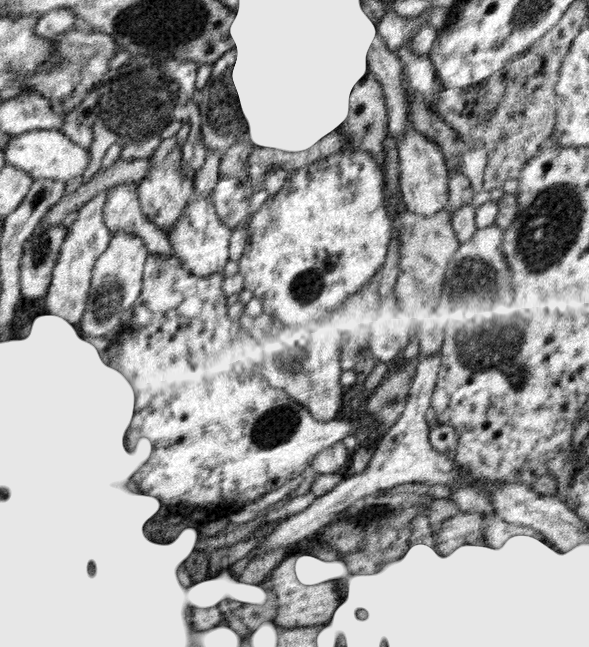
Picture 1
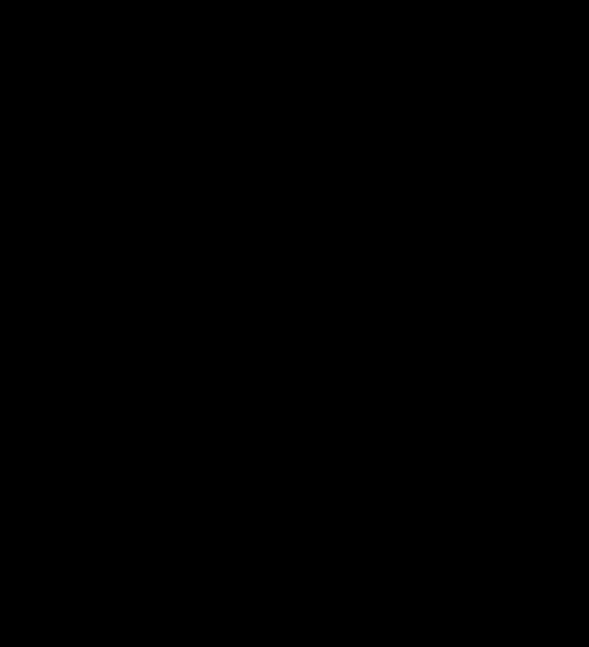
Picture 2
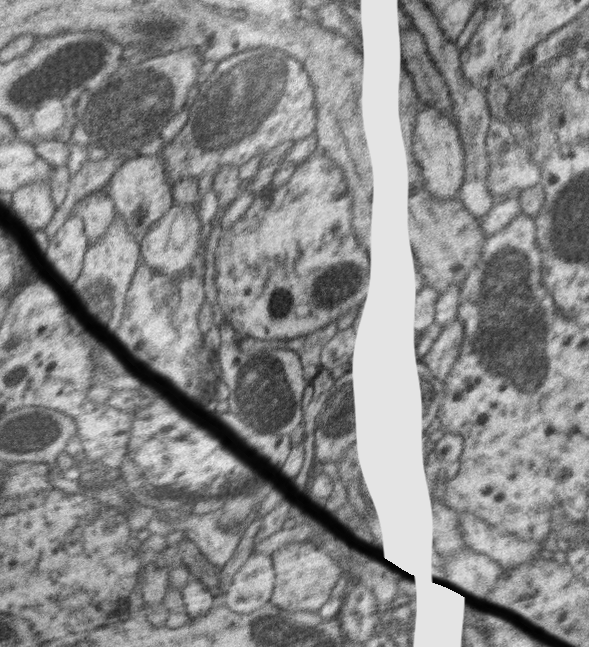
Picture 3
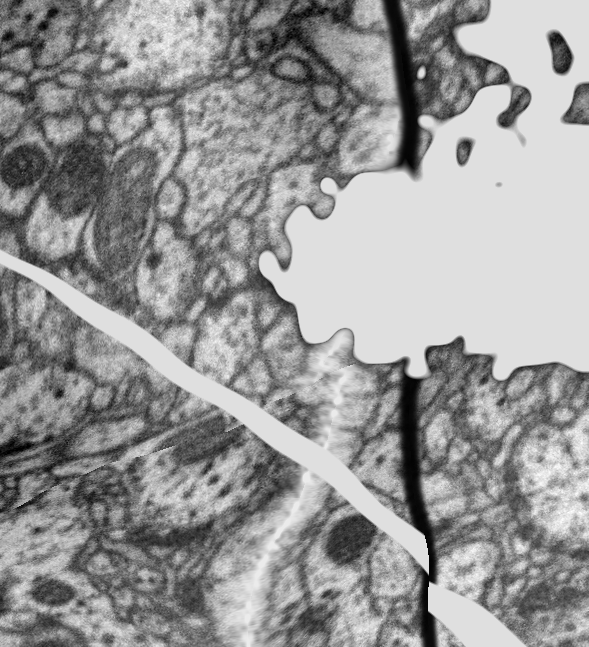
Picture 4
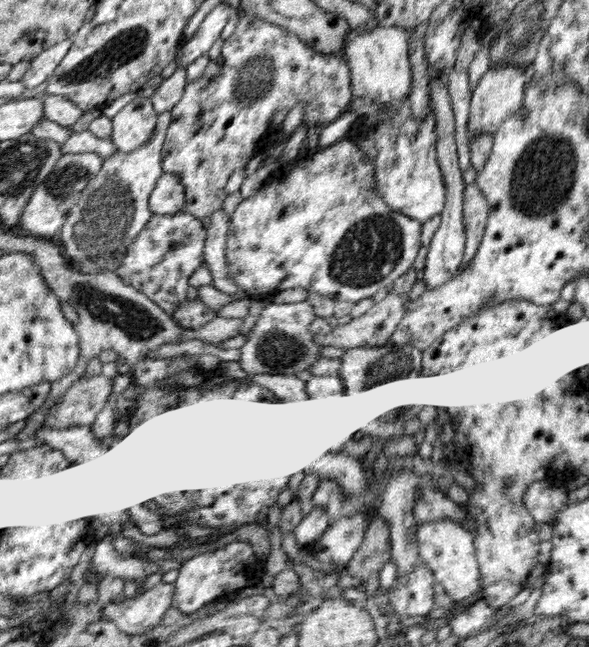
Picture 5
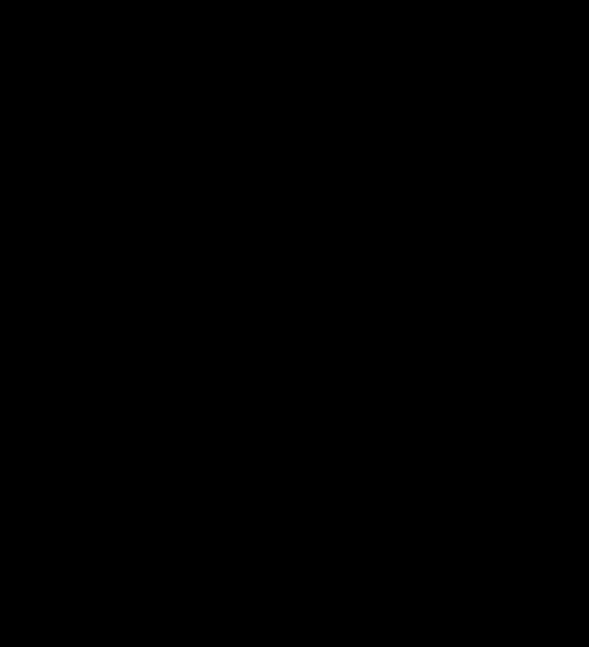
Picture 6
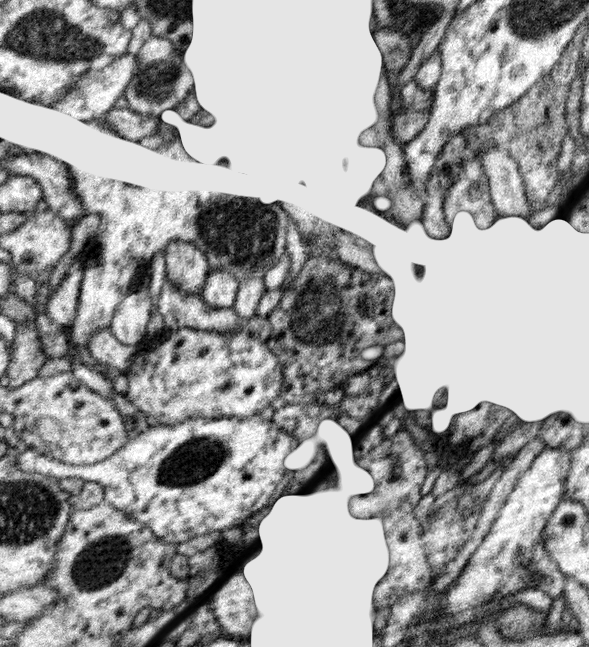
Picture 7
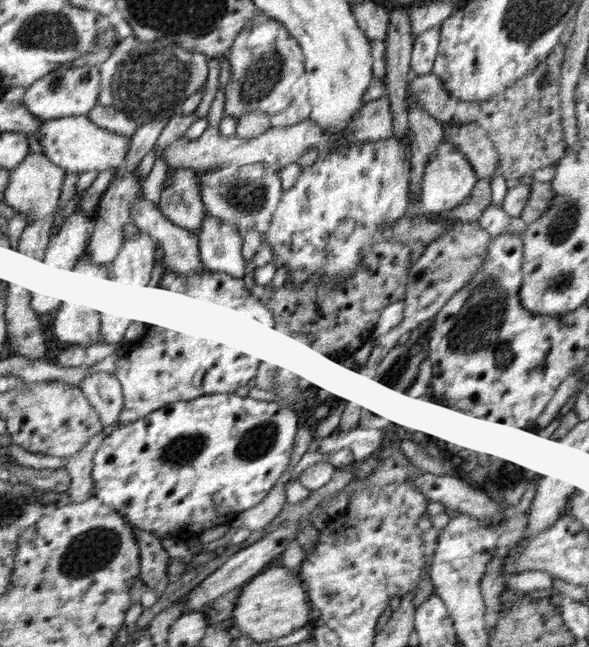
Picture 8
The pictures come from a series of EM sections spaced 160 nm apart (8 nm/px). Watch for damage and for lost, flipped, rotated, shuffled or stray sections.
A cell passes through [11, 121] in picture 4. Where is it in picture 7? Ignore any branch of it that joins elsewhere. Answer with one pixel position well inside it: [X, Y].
[242, 228]

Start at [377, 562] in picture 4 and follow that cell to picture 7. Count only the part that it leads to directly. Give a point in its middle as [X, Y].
[245, 607]

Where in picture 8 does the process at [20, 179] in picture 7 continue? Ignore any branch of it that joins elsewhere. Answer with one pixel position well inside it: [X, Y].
[9, 150]

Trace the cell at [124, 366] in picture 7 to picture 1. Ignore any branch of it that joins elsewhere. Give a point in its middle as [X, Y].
[89, 237]

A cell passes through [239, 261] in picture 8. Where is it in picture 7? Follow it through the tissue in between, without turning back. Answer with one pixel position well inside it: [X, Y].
[221, 289]

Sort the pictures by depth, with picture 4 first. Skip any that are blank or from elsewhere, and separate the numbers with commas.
4, 5, 3, 1, 8, 7

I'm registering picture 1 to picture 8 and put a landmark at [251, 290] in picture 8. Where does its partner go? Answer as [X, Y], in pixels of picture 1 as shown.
[236, 306]

